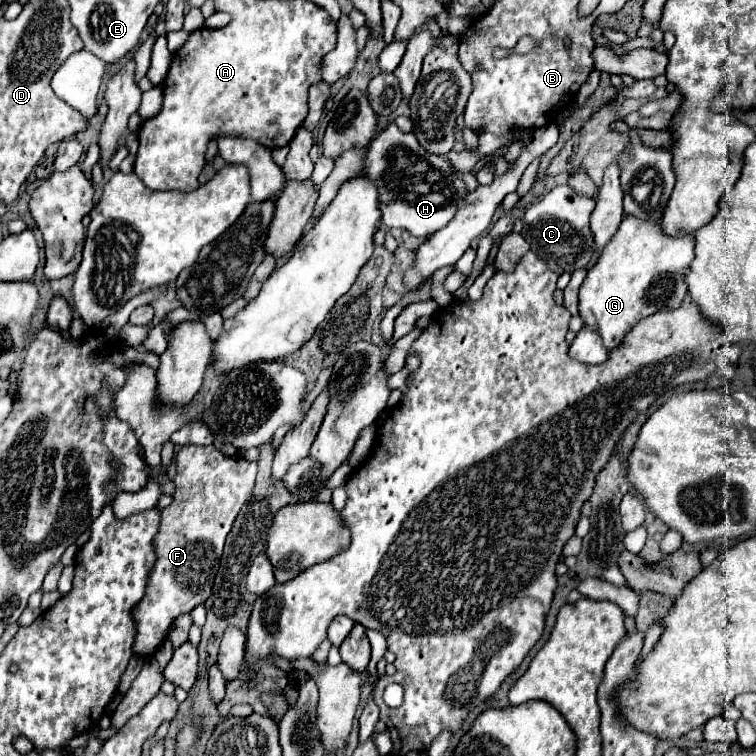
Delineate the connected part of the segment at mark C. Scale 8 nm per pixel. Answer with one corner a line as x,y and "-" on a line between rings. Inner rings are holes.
561,185
551,189
543,195
541,201
535,201
523,217
523,231
521,235
527,239
531,251
539,255
553,271
557,273
573,273
575,269
587,269
591,265
593,243
591,243
591,229
589,217
595,207
595,199
583,197
573,193
571,187

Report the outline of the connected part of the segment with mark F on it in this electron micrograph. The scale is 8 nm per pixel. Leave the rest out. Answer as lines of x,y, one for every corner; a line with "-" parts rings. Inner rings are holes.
185,445
177,453
177,491
173,503
161,511
159,533
155,535
157,561
145,597
135,607
135,653
141,657
155,655
177,615
189,613
195,605
205,603
211,595
225,537
241,507
251,499
257,463
225,457
221,451
199,445

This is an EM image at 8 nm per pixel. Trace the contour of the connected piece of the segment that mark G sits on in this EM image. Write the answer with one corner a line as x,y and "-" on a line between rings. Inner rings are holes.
625,215
615,239
589,269
579,289
579,315
585,325
591,325
601,335
607,349
615,349
639,319
661,309
677,309
683,303
687,295
685,273
693,259
693,247
693,233
667,235
661,219
639,221
635,215

